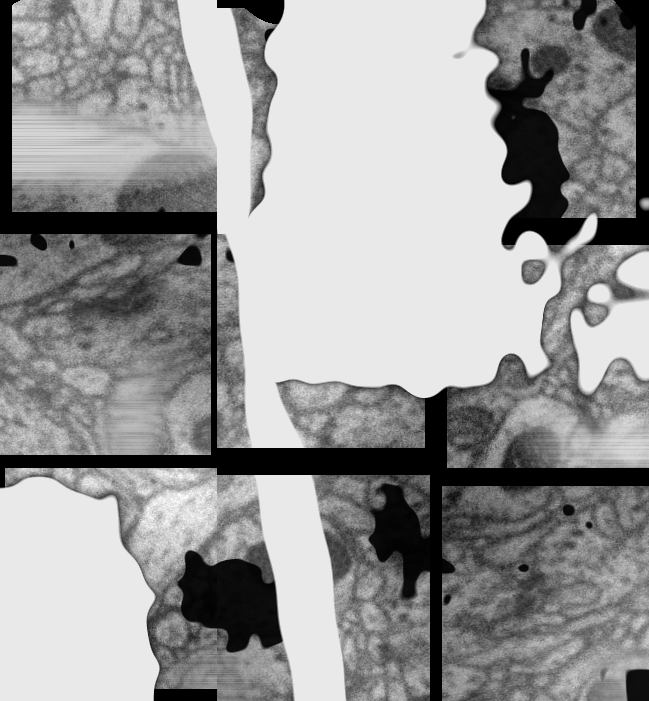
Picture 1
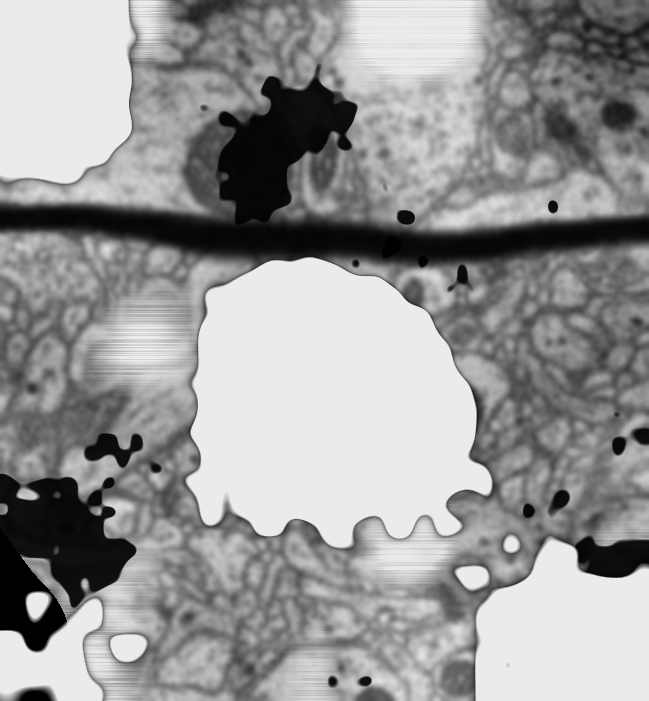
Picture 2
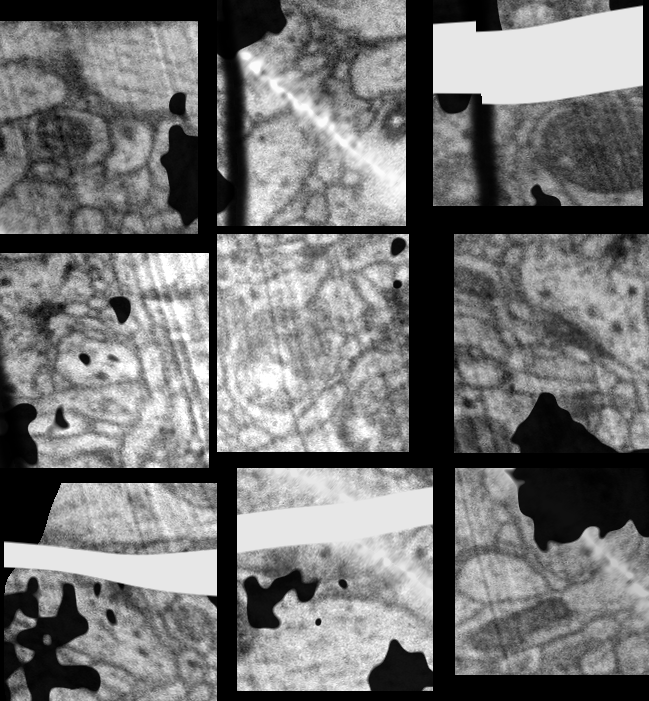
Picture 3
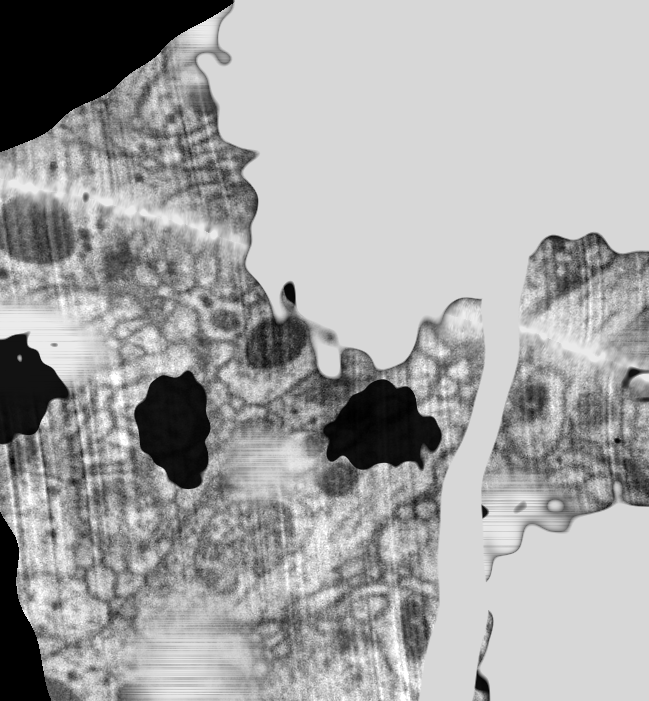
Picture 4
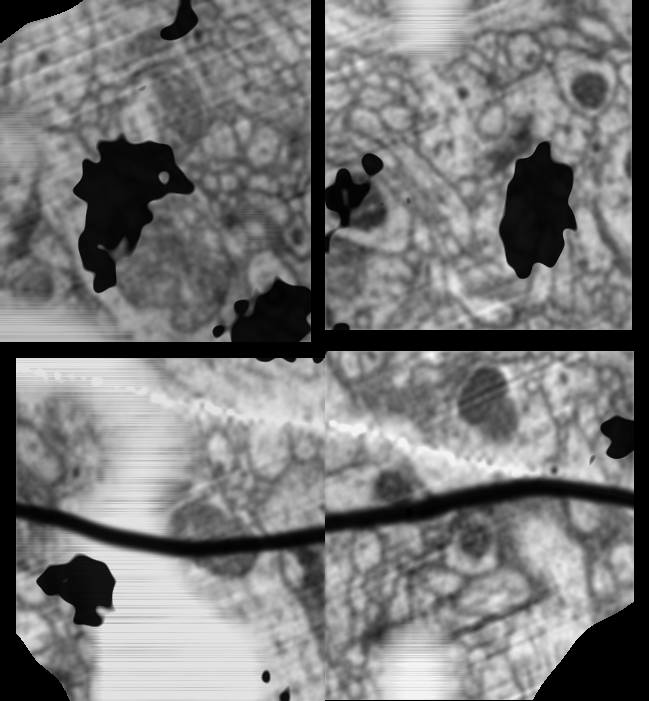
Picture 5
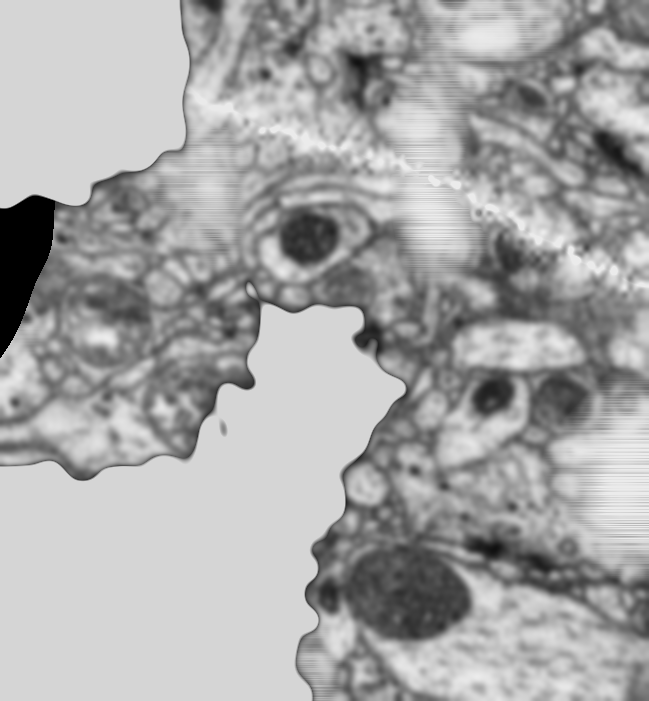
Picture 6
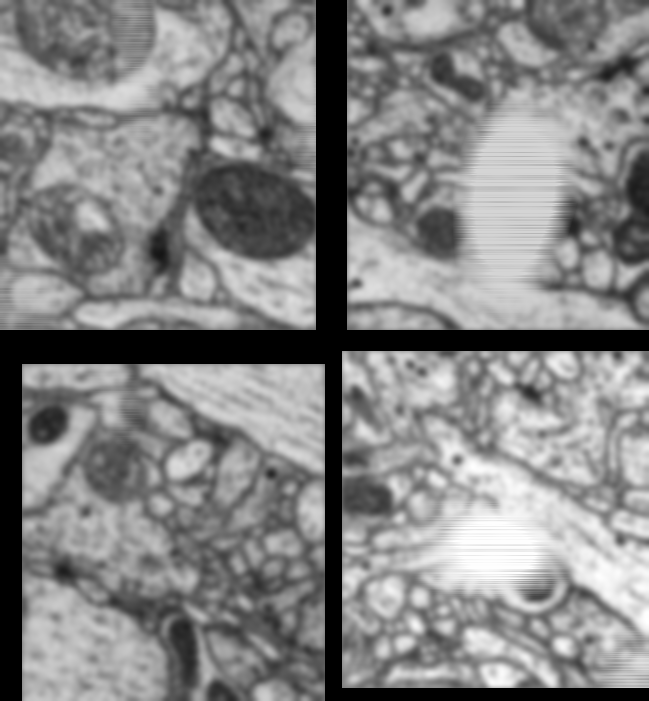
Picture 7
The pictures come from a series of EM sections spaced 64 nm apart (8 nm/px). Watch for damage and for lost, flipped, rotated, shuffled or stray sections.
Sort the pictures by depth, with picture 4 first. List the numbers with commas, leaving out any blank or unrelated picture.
4, 1, 2, 5, 6, 3, 7

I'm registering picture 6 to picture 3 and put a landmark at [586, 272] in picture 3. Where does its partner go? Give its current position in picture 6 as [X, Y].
[637, 105]

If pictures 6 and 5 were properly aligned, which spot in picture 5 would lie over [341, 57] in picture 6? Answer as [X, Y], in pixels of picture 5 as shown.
[517, 123]

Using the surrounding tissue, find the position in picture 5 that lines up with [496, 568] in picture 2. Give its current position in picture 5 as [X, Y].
[478, 102]

